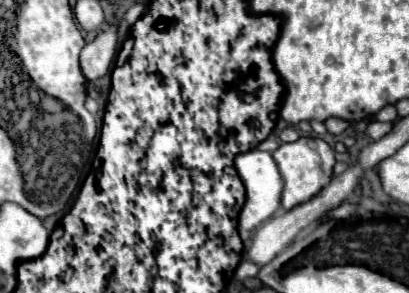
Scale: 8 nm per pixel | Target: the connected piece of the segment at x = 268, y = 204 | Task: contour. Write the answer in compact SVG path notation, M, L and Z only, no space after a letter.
M252 149L248 153L240 153L234 159L234 167L246 187L246 203L240 211L238 218L238 229L240 231L252 231L256 229L260 223L264 223L266 219L270 219L274 215L274 211L280 207L280 199L282 199L282 189L284 189L284 179L278 171L278 165L272 157L272 153L260 151L260 149Z

